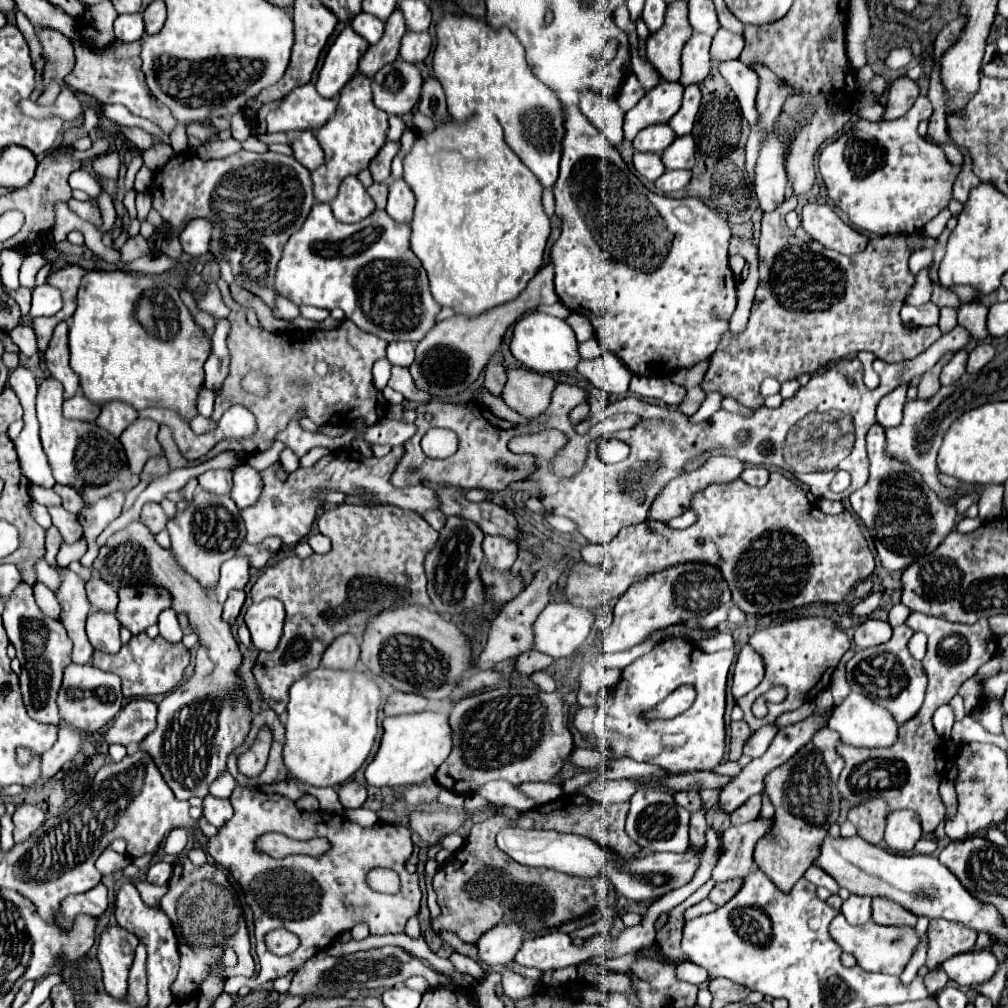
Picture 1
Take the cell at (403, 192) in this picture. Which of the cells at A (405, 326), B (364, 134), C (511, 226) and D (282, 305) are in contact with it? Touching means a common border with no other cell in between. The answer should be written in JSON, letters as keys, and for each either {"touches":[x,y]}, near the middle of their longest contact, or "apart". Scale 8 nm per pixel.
{"A":{"touches":[394,220]},"B":"apart","C":{"touches":[414,197]},"D":"apart"}

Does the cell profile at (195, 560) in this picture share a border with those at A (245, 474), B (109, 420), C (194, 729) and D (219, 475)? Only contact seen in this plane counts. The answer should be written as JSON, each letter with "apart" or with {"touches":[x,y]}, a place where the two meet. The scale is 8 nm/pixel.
{"A":{"touches":[234,502]},"B":"apart","C":{"touches":[188,573]},"D":{"touches":[213,492]}}

